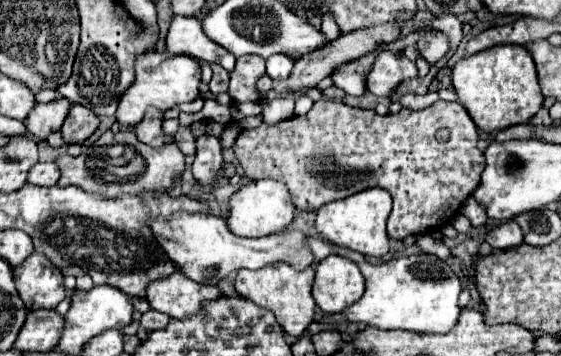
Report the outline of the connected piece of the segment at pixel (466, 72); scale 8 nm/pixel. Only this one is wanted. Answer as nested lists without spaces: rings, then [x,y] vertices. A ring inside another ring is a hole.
[[[514,44],[494,46],[462,58],[452,70],[452,84],[458,94],[458,102],[468,110],[474,124],[486,134],[496,134],[508,126],[530,122],[530,118],[542,108],[544,100],[530,52],[524,46]]]

